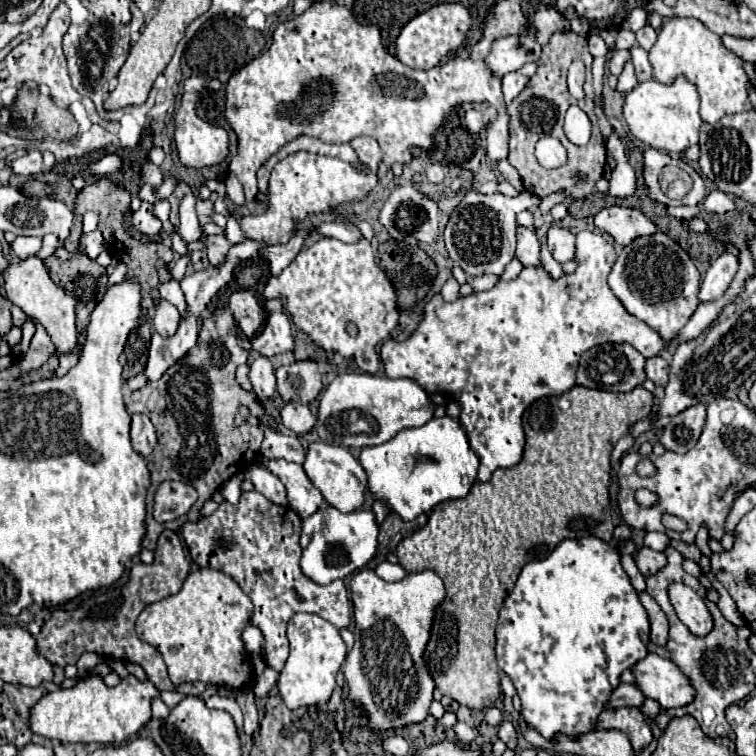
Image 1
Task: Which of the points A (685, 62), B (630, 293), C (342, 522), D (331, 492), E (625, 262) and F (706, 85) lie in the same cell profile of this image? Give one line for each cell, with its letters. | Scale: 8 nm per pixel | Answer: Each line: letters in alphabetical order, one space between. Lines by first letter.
A F
B E
C
D

